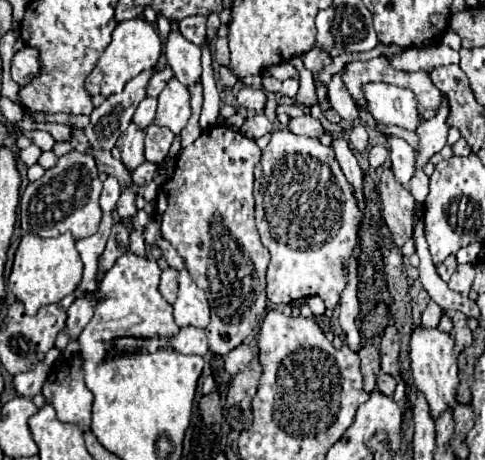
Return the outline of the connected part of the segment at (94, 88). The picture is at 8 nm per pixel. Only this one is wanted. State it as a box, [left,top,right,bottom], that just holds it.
[84,17,162,97]

